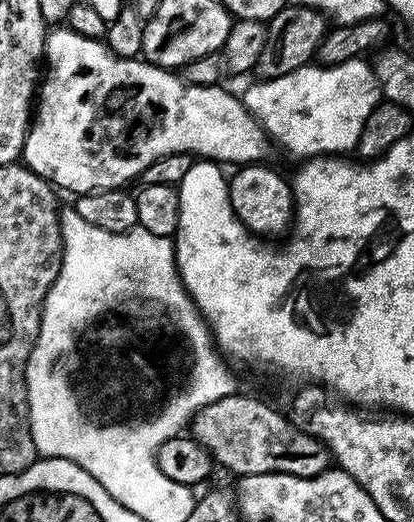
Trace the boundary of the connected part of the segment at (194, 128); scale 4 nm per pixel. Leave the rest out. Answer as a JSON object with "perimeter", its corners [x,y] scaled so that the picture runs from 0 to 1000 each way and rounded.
{"perimeter":[[[138,50],[116,63],[109,73],[106,121],[118,123],[118,140],[106,140],[94,161],[94,182],[85,192],[85,213],[75,222],[70,255],[60,264],[60,289],[56,293],[56,312],[63,322],[72,322],[85,333],[94,333],[121,352],[140,362],[159,360],[174,372],[198,368],[237,368],[242,360],[302,360],[309,345],[329,347],[365,310],[374,310],[396,299],[411,299],[425,291],[454,291],[476,303],[502,303],[517,310],[546,310],[556,307],[563,318],[606,314],[633,305],[640,287],[655,280],[650,264],[640,257],[640,245],[601,215],[589,190],[580,182],[560,184],[543,170],[543,165],[512,161],[510,165],[461,165],[437,151],[425,136],[386,130],[382,123],[365,123],[348,111],[312,113],[307,109],[280,107],[278,102],[244,73],[215,73],[191,65],[164,50]]]}

